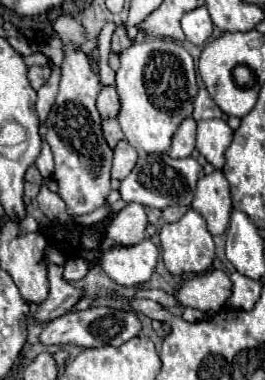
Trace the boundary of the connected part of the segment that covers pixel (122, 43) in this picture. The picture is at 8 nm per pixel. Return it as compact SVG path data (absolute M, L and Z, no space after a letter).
M117 27L117 31L113 33L113 41L111 41L111 51L121 55L121 51L125 51L125 47L131 47L131 39L127 37L125 27Z

